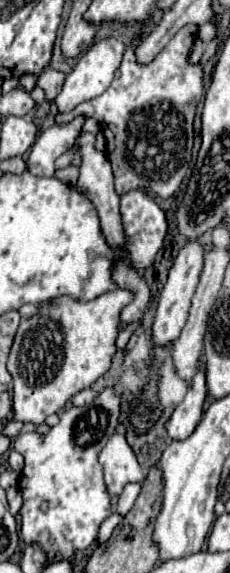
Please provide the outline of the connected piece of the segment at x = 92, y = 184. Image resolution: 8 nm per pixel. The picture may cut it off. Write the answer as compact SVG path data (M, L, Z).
M82 133L76 141L76 151L80 155L80 177L78 177L78 183L76 187L80 189L80 193L84 193L96 207L98 215L100 215L100 225L102 225L102 231L106 235L106 241L108 245L112 247L120 247L126 237L124 237L124 231L122 231L122 225L120 225L120 201L118 201L118 195L114 191L114 177L112 177L112 169L110 169L110 163L108 163L108 157L106 153L100 153L96 147L96 135L92 133Z

